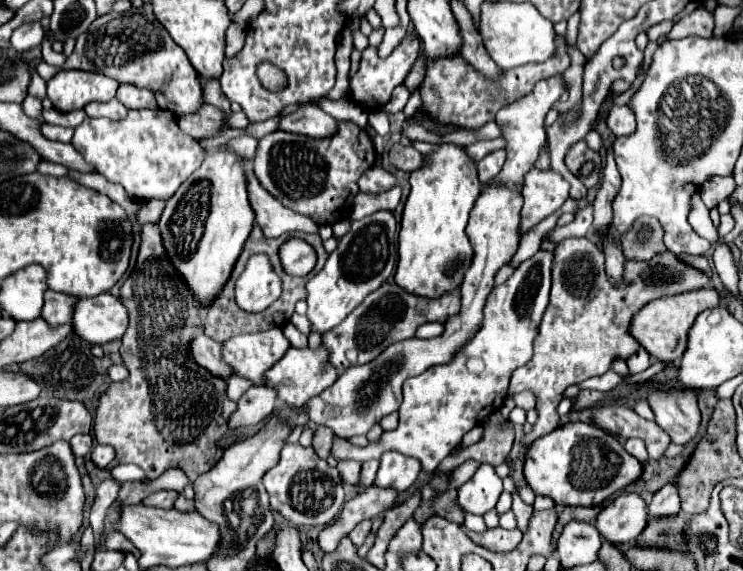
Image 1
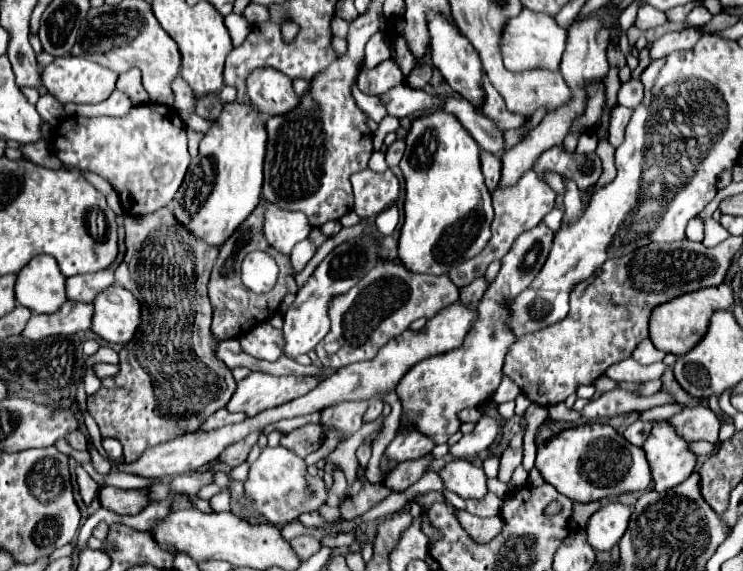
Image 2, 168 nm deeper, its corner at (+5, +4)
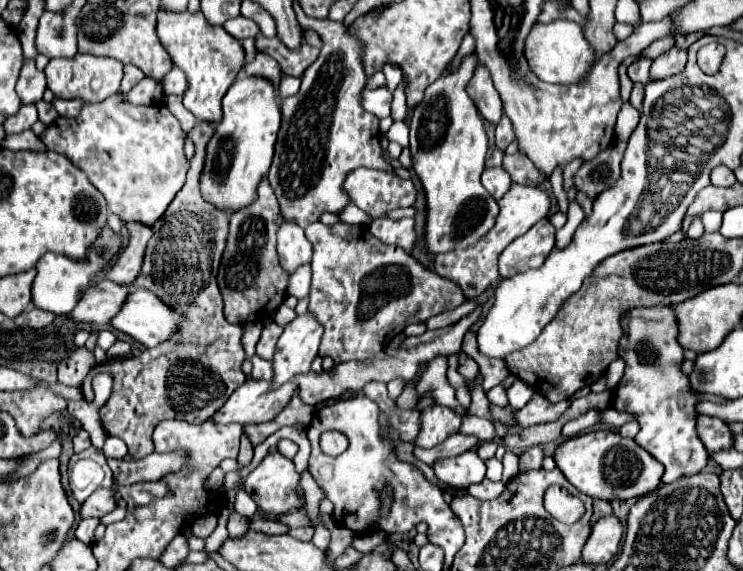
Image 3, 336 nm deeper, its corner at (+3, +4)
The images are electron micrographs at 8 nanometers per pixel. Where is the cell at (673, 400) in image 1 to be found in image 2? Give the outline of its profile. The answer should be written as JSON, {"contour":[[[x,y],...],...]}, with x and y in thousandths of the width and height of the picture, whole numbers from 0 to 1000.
{"contour":[[[938,709],[938,713],[922,713],[914,727],[906,727],[898,734],[900,744],[908,748],[911,762],[922,772],[954,772],[965,776],[968,762],[968,737],[962,723],[954,713]]]}

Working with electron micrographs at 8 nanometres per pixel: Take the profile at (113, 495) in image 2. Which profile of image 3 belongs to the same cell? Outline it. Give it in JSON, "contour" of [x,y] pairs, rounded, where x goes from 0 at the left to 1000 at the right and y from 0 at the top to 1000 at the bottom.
{"contour":[[[131,856],[128,863],[122,863],[106,891],[106,902],[114,905],[131,905],[136,909],[141,898],[155,891],[155,870],[149,870],[149,856]]]}

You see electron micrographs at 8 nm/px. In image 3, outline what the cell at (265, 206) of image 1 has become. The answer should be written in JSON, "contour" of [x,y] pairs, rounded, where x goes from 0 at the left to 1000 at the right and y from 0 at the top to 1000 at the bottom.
{"contour":[[[381,387],[376,401],[376,457],[386,478],[394,478],[400,468],[419,461],[421,433],[413,422],[408,401],[394,387]]]}

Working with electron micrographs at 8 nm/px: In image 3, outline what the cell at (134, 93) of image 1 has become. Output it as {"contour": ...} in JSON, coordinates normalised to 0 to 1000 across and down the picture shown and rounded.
{"contour":[[[168,114],[168,131],[166,131],[166,142],[163,142],[163,159],[166,159],[166,163],[176,159],[192,135],[195,135],[195,131],[192,131],[192,124],[190,124],[187,117],[182,117],[182,114]]]}

